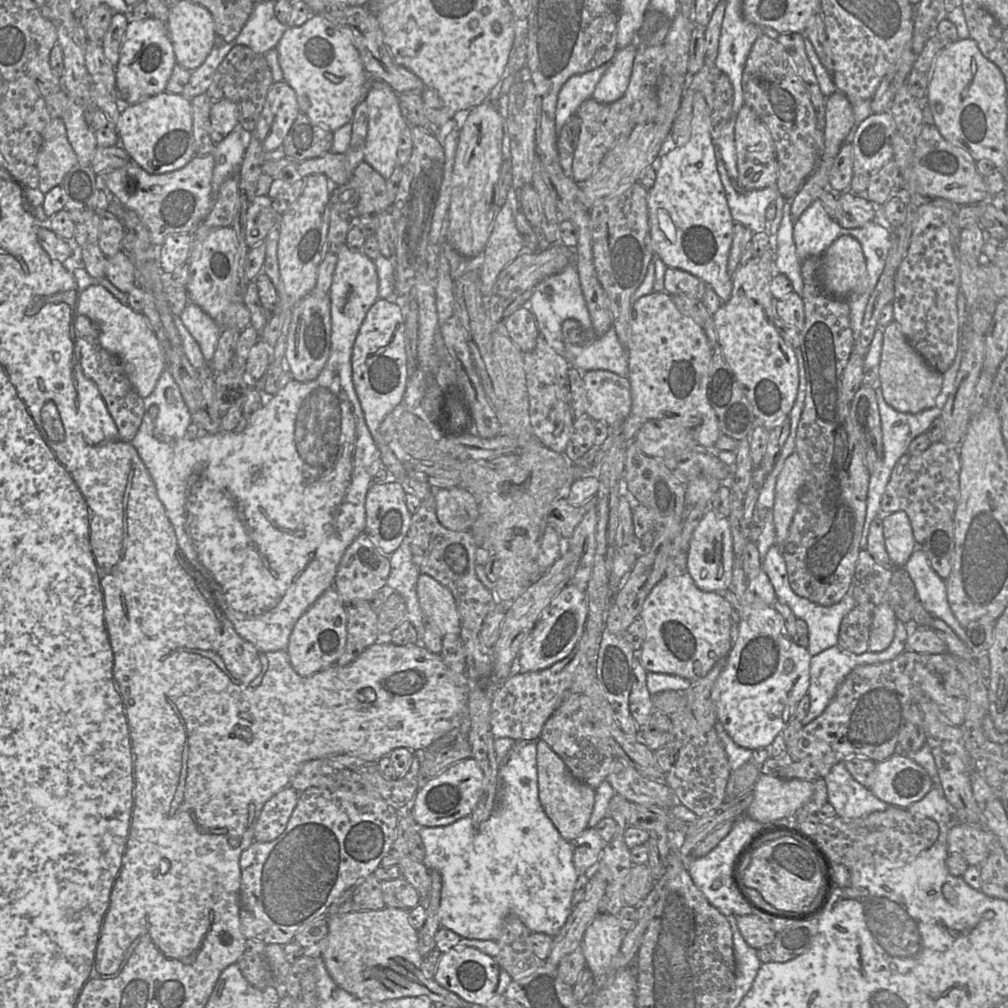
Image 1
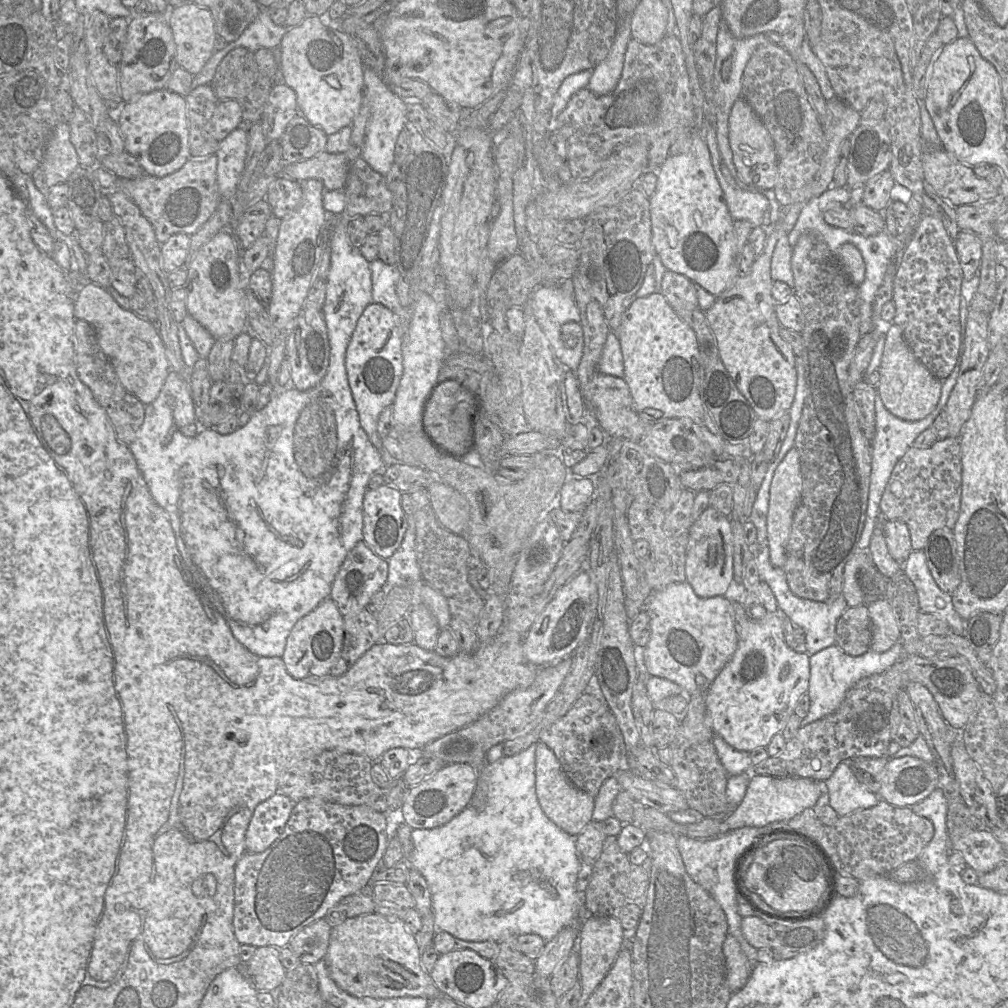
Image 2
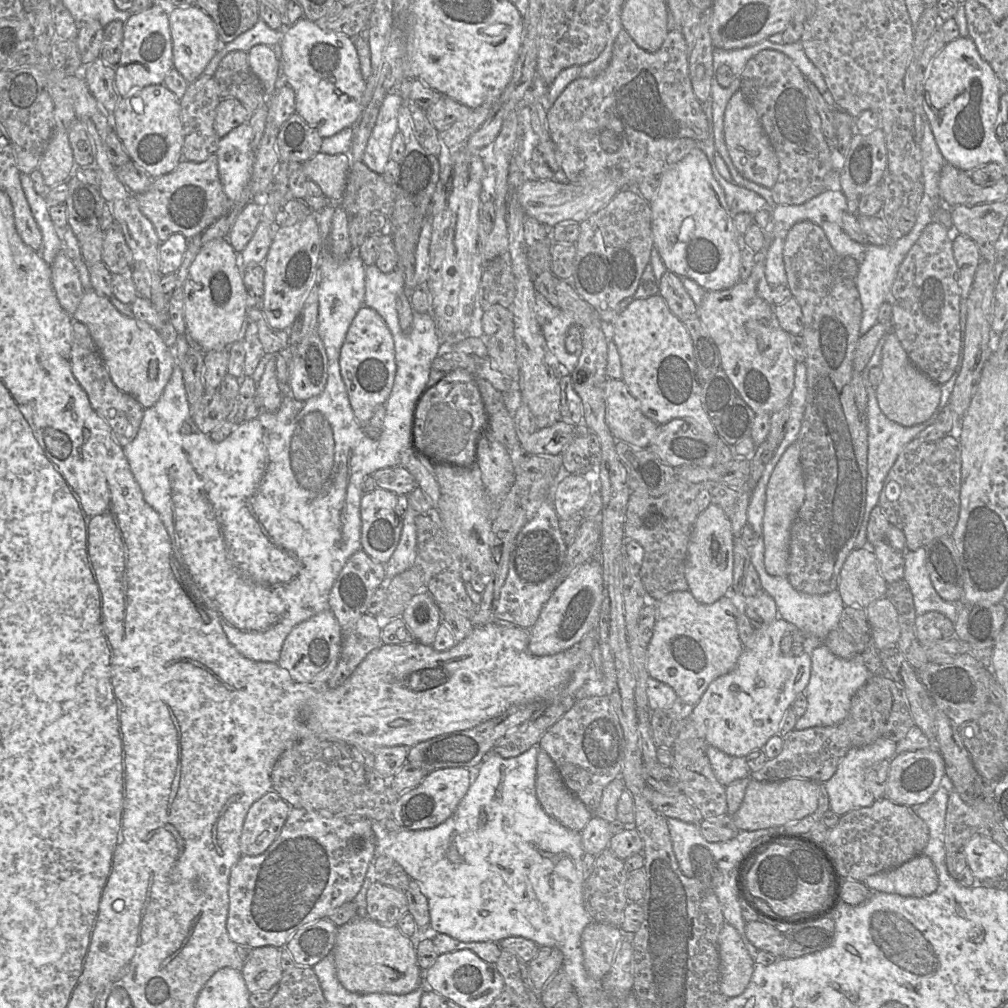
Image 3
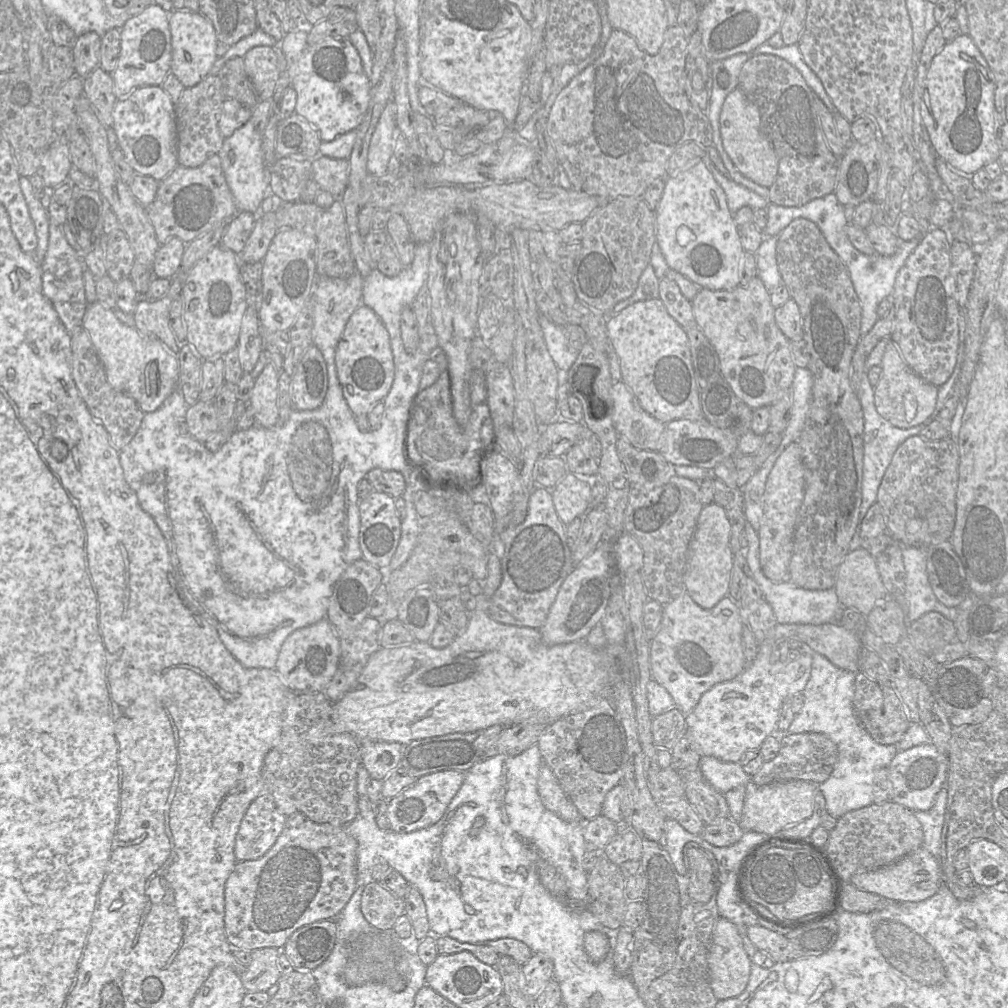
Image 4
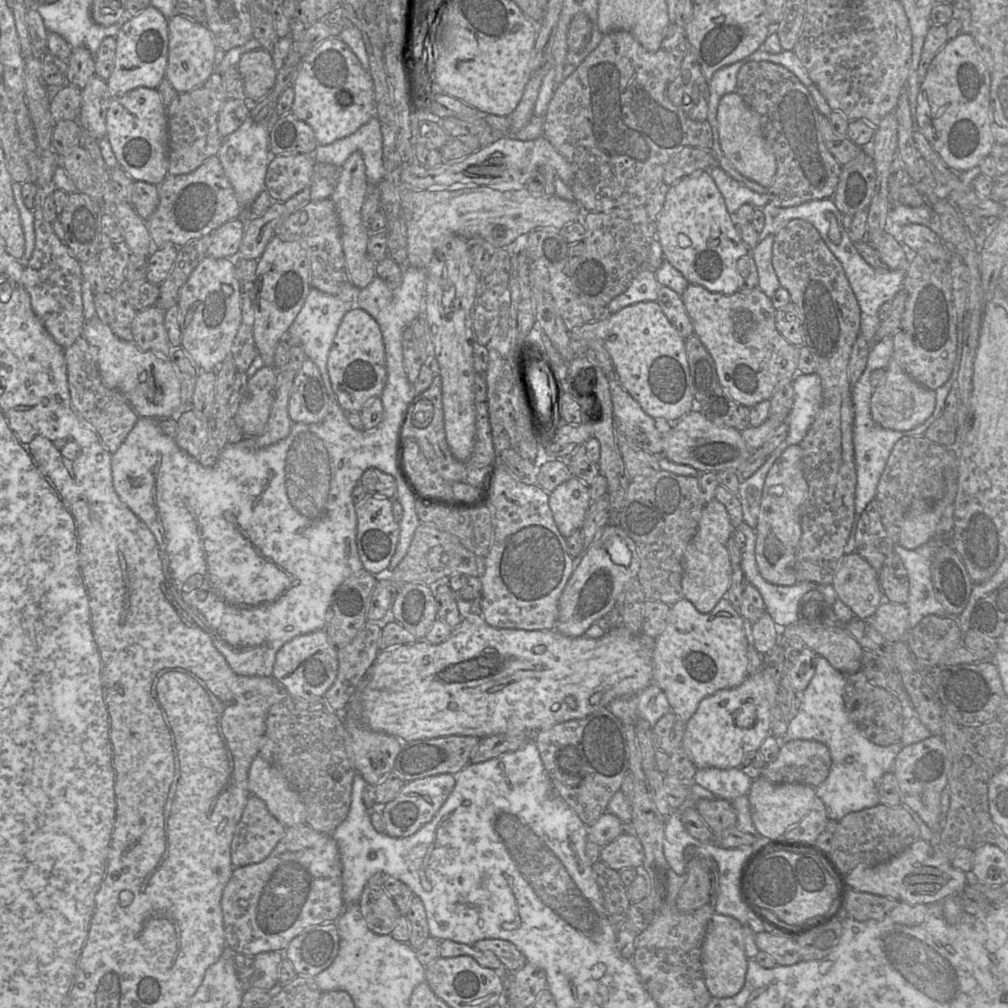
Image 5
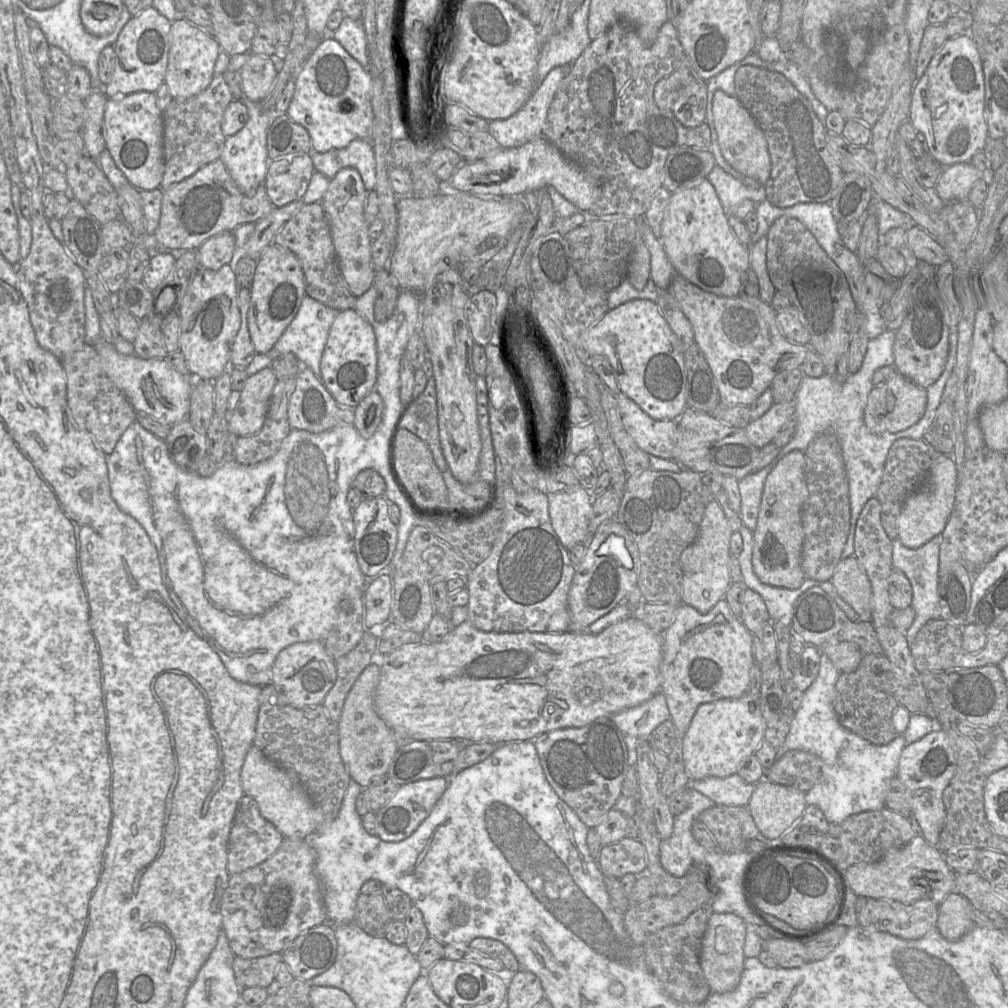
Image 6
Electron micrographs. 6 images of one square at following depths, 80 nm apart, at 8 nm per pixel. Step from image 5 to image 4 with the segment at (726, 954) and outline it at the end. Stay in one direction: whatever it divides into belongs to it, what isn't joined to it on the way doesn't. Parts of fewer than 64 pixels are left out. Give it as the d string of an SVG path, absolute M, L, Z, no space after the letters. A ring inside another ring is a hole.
M720 917L715 925L708 954L709 982L714 996L721 1000L736 998L747 987L752 961L747 955L742 937L734 923Z

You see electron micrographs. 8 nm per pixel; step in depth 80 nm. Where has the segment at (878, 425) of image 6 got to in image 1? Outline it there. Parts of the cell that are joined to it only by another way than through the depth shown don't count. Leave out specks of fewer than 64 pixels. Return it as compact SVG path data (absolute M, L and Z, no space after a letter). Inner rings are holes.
M895 320L884 328L878 374L885 401L892 408L903 413L915 414L933 407L943 384L943 374L926 363L910 345L900 324Z

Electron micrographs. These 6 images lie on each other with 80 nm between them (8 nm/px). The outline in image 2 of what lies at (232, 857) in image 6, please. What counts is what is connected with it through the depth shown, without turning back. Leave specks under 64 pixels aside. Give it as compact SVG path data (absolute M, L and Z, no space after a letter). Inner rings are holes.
M274 793L253 810L245 833L245 852L261 853L282 834L295 802L281 793Z

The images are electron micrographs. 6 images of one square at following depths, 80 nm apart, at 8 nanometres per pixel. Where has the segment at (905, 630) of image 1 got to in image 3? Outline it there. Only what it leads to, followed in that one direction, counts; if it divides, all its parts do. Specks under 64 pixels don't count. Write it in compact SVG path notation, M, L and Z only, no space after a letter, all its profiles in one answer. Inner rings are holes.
M824 644L815 647L811 653L811 675L804 691L807 697L807 709L802 716L798 717L794 729L804 730L842 722L850 711L853 696L865 685L871 675L860 655L843 659L834 655Z

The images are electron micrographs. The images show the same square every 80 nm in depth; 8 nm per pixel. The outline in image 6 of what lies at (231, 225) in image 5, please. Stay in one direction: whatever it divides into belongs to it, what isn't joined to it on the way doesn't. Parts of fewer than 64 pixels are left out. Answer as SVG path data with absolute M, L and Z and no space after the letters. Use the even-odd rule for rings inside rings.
M230 231L220 232L206 241L197 249L197 258L200 267L218 270L229 264L235 250L235 238Z

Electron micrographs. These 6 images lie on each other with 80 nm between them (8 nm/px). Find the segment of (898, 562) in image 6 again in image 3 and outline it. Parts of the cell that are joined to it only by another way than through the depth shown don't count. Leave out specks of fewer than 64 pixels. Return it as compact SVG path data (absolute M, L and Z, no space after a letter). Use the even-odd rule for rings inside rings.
M925 548L904 552L904 577L913 596L916 616L936 611L944 614L953 624L957 620L958 603L943 600L934 589L926 568Z

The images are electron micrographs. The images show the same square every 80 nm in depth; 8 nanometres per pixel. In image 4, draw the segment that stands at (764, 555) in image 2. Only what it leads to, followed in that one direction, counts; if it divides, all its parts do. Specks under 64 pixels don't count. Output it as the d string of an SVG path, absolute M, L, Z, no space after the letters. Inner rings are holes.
M749 522L745 523L749 545L745 550L745 557L752 576L759 585L763 598L771 605L776 621L781 624L812 624L820 625L835 622L838 611L842 607L834 587L824 590L809 590L798 587L791 581L774 582L768 579L760 565L759 535Z

